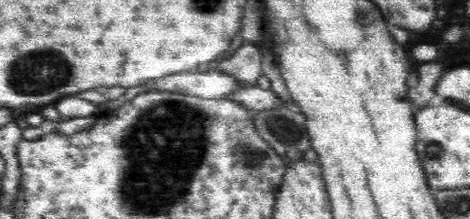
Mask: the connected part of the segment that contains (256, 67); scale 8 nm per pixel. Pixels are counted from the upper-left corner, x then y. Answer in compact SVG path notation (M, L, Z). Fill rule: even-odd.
M244 42L230 58L223 58L213 66L219 74L233 78L240 88L256 86L262 76L262 52L251 42Z

